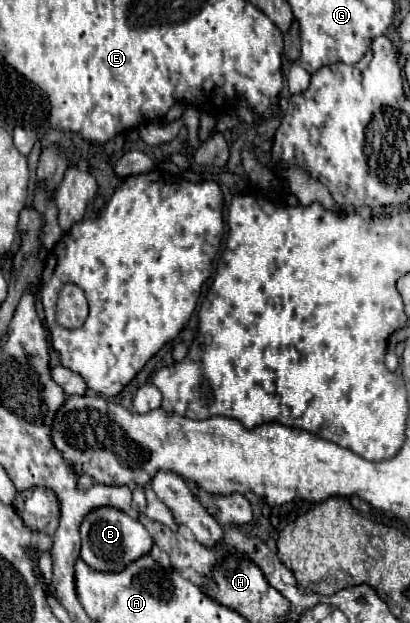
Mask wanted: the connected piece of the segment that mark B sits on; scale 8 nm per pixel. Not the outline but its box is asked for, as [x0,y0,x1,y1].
[80,508,152,572]

